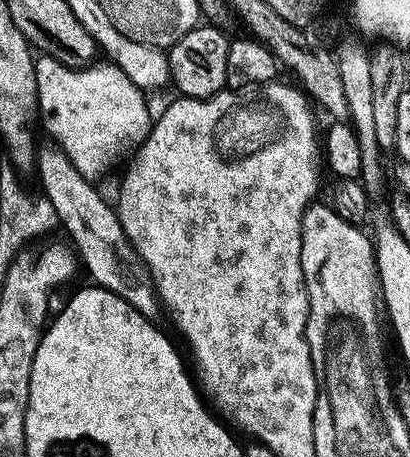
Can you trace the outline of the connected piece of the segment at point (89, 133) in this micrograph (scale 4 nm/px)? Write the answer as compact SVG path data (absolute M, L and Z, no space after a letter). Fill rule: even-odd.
M48 56L42 57L36 65L40 117L45 117L45 126L50 136L62 146L58 147L70 164L81 173L82 179L98 180L103 177L116 164L121 150L132 151L149 137L155 121L154 115L149 115L150 99L144 90L135 88L135 84L127 80L120 67L114 64L94 64L84 70L75 70Z

